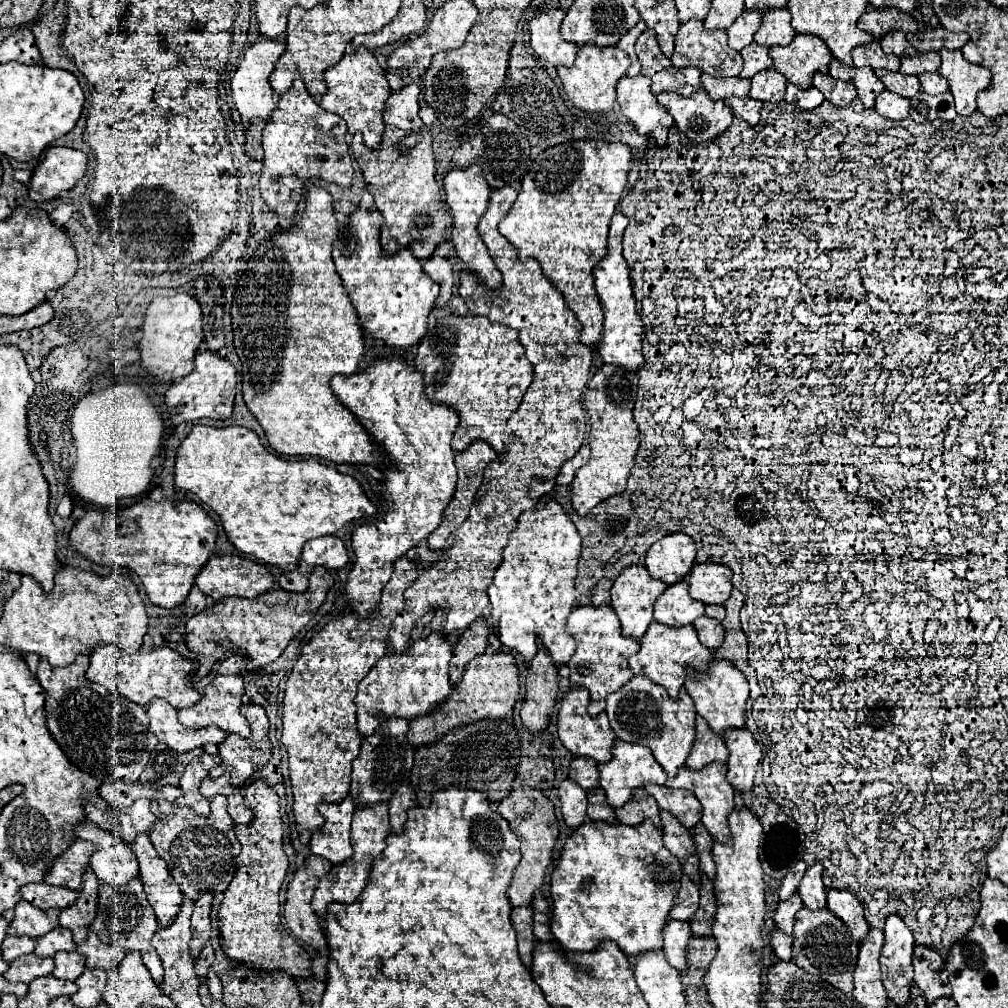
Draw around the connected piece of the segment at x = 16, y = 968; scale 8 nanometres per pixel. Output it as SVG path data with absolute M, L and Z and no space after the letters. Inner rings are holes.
M27 953L23 957L17 957L9 963L7 973L3 975L7 981L23 981L29 983L35 977L51 975L53 973L53 959L51 957L37 957L35 953Z

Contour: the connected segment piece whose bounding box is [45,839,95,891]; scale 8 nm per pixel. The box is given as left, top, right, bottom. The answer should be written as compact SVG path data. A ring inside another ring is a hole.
M75 839L67 851L63 851L59 857L55 857L55 865L47 871L45 883L49 885L59 885L59 887L69 887L73 891L81 889L81 875L85 867L89 865L89 857L95 851L93 843Z

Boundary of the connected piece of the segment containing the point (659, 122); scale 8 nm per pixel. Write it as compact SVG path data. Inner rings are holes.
M637 75L637 77L623 77L617 83L617 103L621 105L621 111L631 111L631 117L625 115L629 121L635 123L639 135L655 137L659 147L665 147L667 143L667 131L673 125L673 117L657 103L655 95L649 89L651 79ZM643 87L647 87L647 97L643 93Z

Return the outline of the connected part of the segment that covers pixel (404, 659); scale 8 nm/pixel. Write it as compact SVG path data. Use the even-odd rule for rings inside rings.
M431 633L427 637L415 639L411 647L403 653L387 653L383 659L375 663L369 675L359 683L357 691L357 729L363 735L375 733L379 725L383 725L391 717L421 717L423 713L431 713L439 701L445 701L451 695L449 683L449 661L451 647L441 633Z

